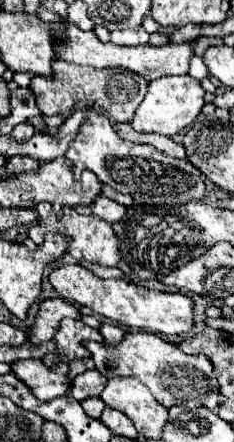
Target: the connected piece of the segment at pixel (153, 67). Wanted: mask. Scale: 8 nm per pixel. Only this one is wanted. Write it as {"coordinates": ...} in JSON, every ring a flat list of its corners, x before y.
{"coordinates":[[63,21,63,23,67,25,67,45,65,45,65,51,63,51,63,61,69,61,69,63,91,65,95,69,103,69,103,67,123,67,123,69,135,71,145,81,153,81,153,79,159,79,163,75,187,75,189,73,189,61,195,55,195,41,197,39,191,39,191,41,185,41,185,43,167,43,163,47,155,47,155,45,145,45,145,47,119,47,115,43,103,43,103,41,99,41,99,37,93,31,81,31,73,23,67,23,67,21]]}

